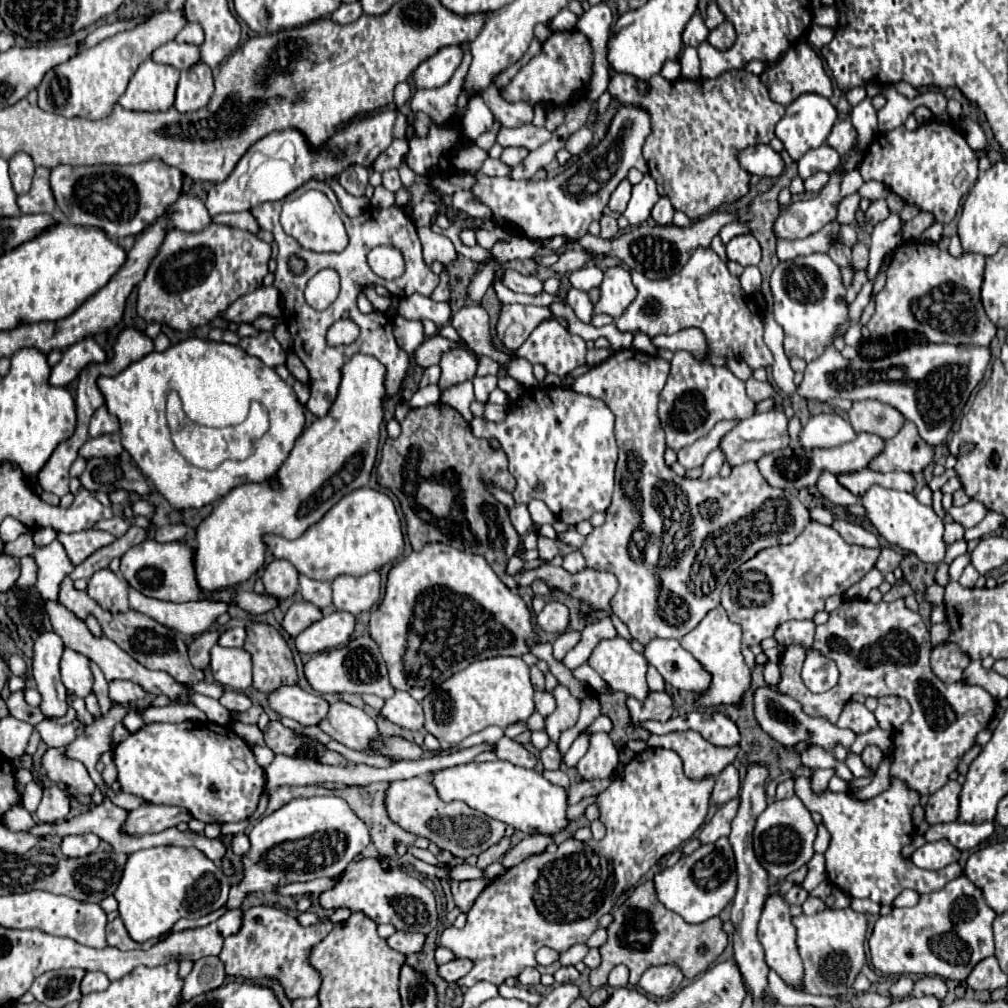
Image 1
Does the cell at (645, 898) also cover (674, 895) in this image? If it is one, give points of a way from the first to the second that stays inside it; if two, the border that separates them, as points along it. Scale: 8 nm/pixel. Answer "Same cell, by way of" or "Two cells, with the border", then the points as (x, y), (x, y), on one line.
Two cells, with the border (653, 880), (659, 901), (667, 909), (681, 915), (687, 923), (704, 923), (707, 919), (719, 916)

